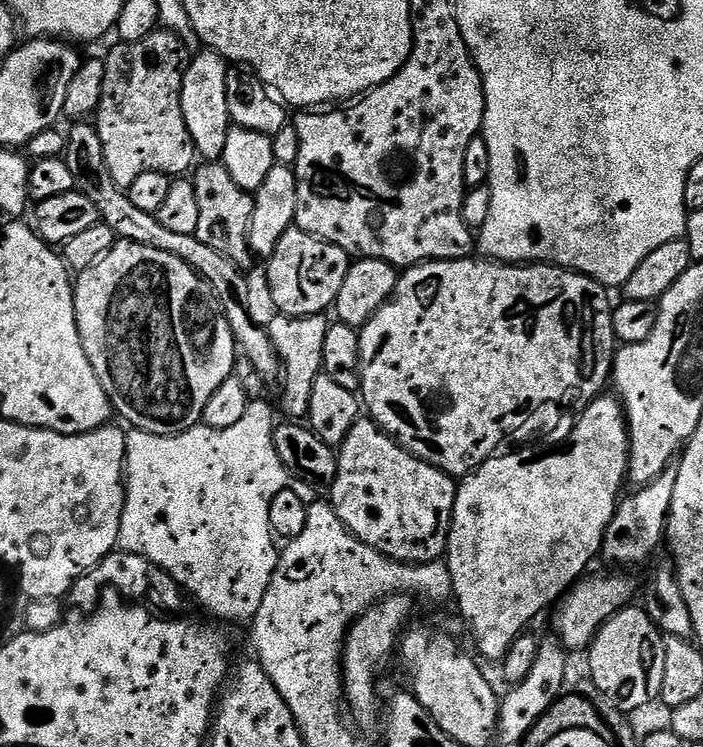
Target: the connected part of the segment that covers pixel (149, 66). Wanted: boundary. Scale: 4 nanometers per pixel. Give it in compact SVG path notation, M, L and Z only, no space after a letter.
M167 30L152 32L138 42L116 42L106 55L106 78L102 82L102 98L94 113L94 123L98 138L102 138L102 146L106 150L106 166L110 166L110 178L114 178L119 188L128 189L134 178L147 172L161 172L180 178L193 171L198 157L190 138L190 130L186 130L186 118L182 118L180 101L182 78L188 69L189 59L190 53L184 40Z

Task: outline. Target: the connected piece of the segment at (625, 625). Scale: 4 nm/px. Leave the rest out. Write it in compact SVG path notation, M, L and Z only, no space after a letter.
M629 606L615 612L600 627L587 649L591 680L614 706L627 714L634 714L651 700L659 701L662 670L666 670L665 639L656 623L644 613L643 607Z

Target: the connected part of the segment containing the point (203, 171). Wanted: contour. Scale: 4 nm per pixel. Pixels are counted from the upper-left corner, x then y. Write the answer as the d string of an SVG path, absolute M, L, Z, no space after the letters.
M223 162L201 163L195 169L191 182L198 194L198 230L195 235L198 242L206 242L206 246L230 258L237 268L248 270L254 263L252 247L248 241L256 205L253 193L242 190L242 186L238 186L238 182L230 178L230 170L226 170Z

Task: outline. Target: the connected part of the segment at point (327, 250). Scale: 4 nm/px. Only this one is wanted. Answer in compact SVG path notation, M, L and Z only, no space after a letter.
M291 227L282 234L272 256L267 257L268 292L281 316L319 316L335 305L338 290L346 282L350 257L346 250Z

